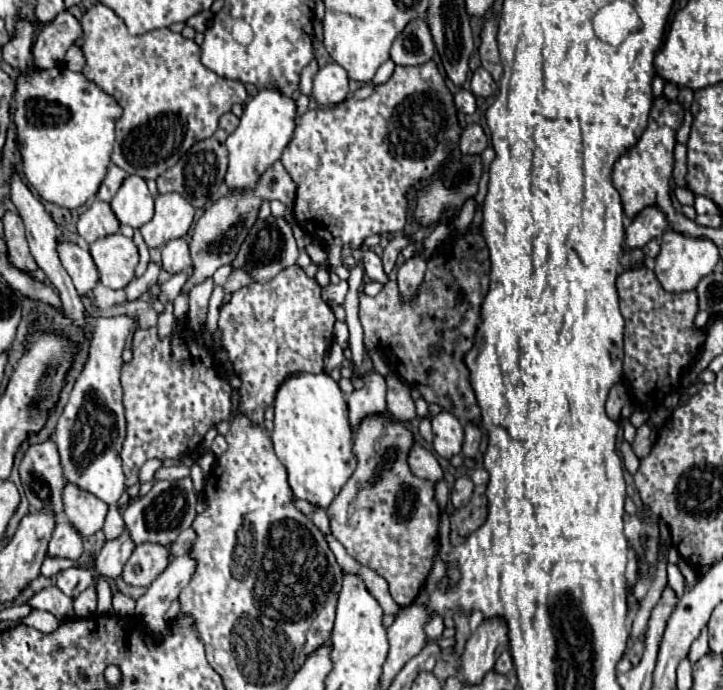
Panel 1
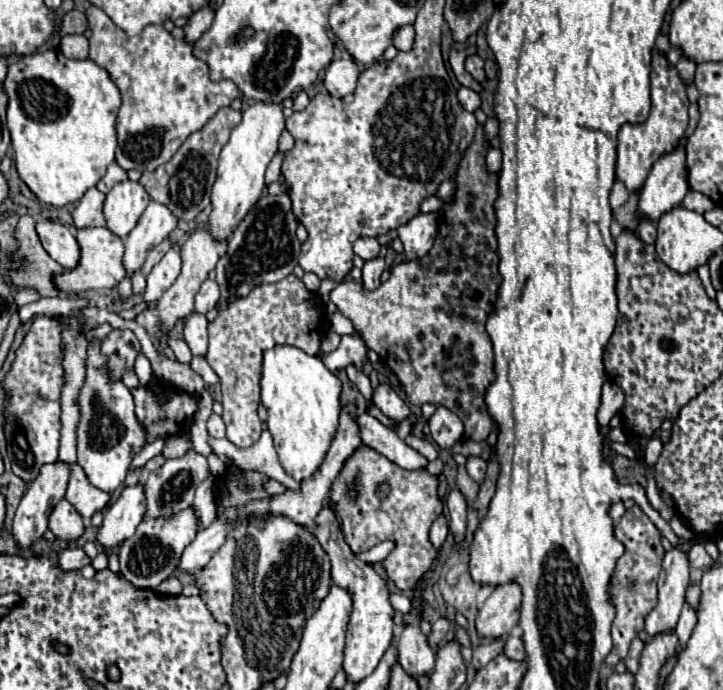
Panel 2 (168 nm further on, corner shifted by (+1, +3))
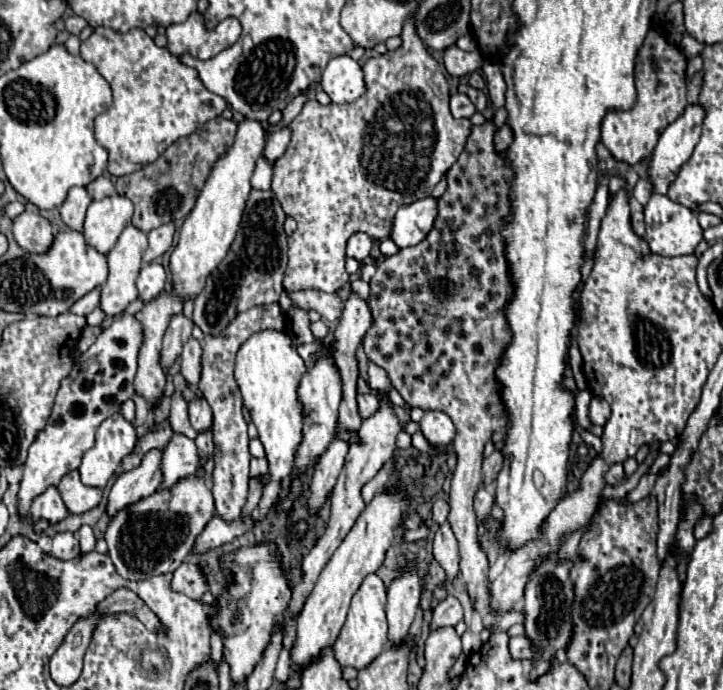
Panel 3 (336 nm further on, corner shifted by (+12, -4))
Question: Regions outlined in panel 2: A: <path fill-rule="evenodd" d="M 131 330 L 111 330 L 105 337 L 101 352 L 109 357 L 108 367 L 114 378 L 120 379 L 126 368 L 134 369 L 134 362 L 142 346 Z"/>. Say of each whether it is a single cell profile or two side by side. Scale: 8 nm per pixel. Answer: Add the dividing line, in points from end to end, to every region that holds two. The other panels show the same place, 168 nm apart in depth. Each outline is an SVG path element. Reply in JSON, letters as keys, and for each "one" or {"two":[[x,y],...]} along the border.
{"A":"one"}

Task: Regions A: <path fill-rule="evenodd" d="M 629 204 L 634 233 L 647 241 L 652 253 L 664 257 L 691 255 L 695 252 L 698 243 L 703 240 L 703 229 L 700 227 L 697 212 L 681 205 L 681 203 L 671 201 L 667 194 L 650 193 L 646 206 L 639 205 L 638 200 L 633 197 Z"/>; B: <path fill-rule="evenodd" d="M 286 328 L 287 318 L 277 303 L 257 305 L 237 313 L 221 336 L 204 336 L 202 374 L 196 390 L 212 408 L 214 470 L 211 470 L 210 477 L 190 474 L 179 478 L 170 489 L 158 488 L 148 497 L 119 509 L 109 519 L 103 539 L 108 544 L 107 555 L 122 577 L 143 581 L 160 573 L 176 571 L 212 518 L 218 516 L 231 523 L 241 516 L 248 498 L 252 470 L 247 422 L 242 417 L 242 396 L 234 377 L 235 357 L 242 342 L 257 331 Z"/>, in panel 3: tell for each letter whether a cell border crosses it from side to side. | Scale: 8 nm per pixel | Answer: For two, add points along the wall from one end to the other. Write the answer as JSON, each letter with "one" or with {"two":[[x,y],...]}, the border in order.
{"A":{"two":[[643,206],[644,221],[643,236]]},"B":{"two":[[209,477],[212,496],[215,515]]}}

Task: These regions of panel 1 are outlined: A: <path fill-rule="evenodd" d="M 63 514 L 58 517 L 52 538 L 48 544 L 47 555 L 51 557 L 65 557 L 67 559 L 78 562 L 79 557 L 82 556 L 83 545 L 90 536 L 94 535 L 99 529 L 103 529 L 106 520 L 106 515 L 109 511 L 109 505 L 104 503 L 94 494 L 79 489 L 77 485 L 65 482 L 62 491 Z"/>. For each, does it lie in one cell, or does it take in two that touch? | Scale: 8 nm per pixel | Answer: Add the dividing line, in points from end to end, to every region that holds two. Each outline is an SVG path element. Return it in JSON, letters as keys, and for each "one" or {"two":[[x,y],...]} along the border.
{"A":{"two":[[62,517],[74,528],[86,539]]}}

